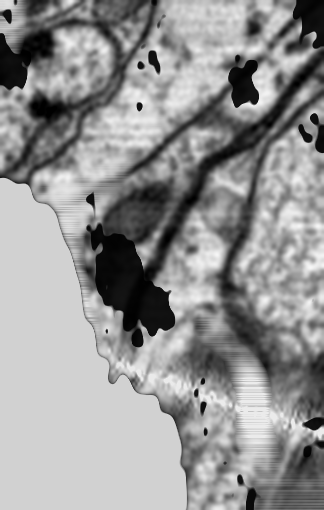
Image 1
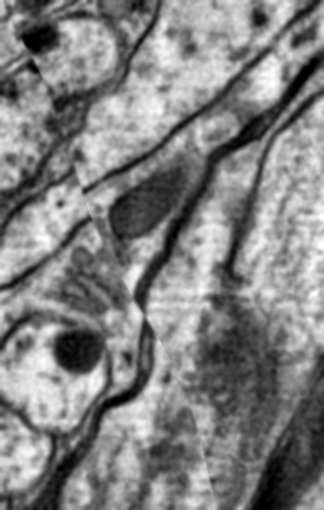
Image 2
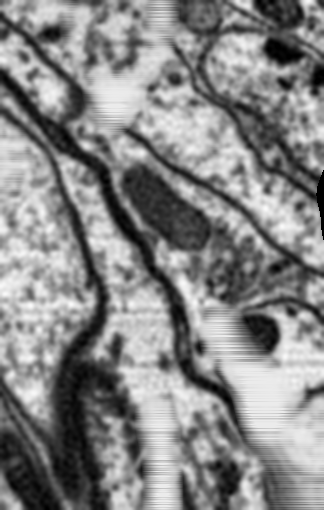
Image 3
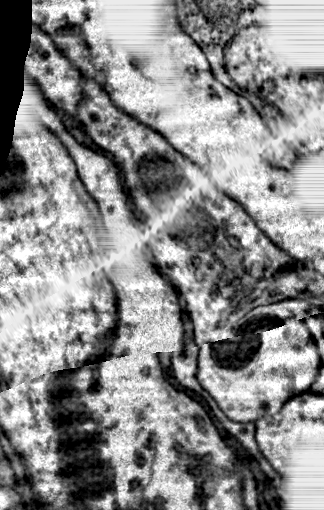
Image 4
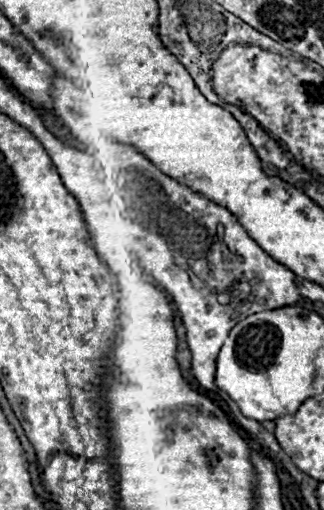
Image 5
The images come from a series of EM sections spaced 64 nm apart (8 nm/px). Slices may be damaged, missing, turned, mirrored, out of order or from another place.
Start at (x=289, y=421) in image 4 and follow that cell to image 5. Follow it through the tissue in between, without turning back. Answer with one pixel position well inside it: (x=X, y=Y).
(x=323, y=438)

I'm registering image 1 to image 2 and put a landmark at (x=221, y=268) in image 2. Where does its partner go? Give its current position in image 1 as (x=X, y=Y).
(x=215, y=276)

